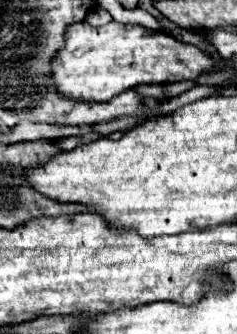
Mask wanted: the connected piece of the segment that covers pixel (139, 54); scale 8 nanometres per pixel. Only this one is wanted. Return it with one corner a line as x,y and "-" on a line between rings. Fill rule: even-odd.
115,21
101,27
93,27
80,22
68,26
65,34
65,46
52,60
52,70
54,70
56,88
62,96
74,98
74,100
104,102
126,90
140,86
140,84
168,84
168,82
196,80
202,74
214,72
216,62
200,48
196,48
192,44
184,44
184,42
176,40
174,36
164,34
162,31
148,30
142,26
136,26
136,24
124,26

